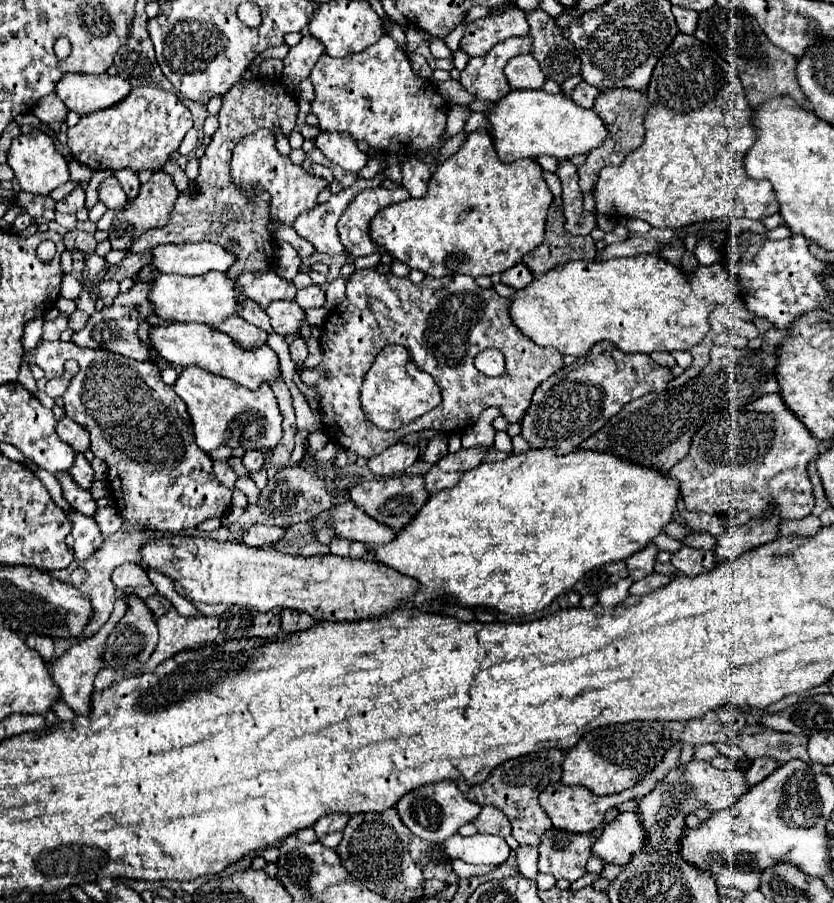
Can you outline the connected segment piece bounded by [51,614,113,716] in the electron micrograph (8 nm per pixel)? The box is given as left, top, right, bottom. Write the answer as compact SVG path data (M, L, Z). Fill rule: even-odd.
M111 614L111 618L107 620L107 624L105 624L95 636L73 644L73 646L71 646L59 660L55 660L53 666L51 666L51 676L53 676L55 684L57 684L59 690L61 690L63 702L67 702L67 706L71 706L77 716L87 716L87 714L91 714L93 682L95 682L95 676L99 674L99 670L105 668L105 664L103 664L103 652L107 650L107 644L105 644L105 642L107 642L107 632L111 632L111 628L113 628L113 614Z

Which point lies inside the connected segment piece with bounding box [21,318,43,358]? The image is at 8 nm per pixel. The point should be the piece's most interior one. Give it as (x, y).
(32, 334)

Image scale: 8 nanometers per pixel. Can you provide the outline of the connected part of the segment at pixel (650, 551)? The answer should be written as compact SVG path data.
M649 544L649 546L643 548L641 552L629 556L629 558L627 558L627 570L629 570L629 576L631 576L633 580L641 580L641 578L649 576L649 574L653 572L657 554L659 554L659 548Z

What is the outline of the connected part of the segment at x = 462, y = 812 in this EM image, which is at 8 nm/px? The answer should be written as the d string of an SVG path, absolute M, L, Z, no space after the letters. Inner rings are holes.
M443 780L439 784L427 784L419 790L409 792L407 796L403 796L403 800L399 800L399 804L395 806L403 824L419 838L427 840L427 842L443 842L447 838L451 838L453 834L459 832L461 826L469 824L475 820L475 816L481 812L481 806L475 802L469 802L459 790L455 782Z

